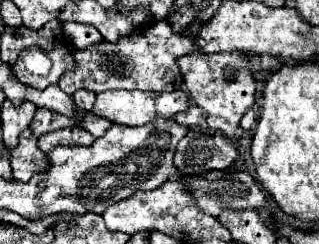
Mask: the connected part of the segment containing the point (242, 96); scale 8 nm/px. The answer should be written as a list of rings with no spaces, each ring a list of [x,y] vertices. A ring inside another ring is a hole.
[[[192,53],[186,57],[178,59],[186,91],[190,99],[202,107],[208,117],[208,129],[212,133],[222,133],[228,137],[228,141],[238,143],[238,127],[240,127],[240,117],[254,105],[254,93],[256,93],[256,81],[252,79],[252,73],[248,71],[248,55],[244,53],[214,53],[214,55],[202,55],[202,53]],[[236,69],[236,79],[232,83],[226,81],[226,71]]]

